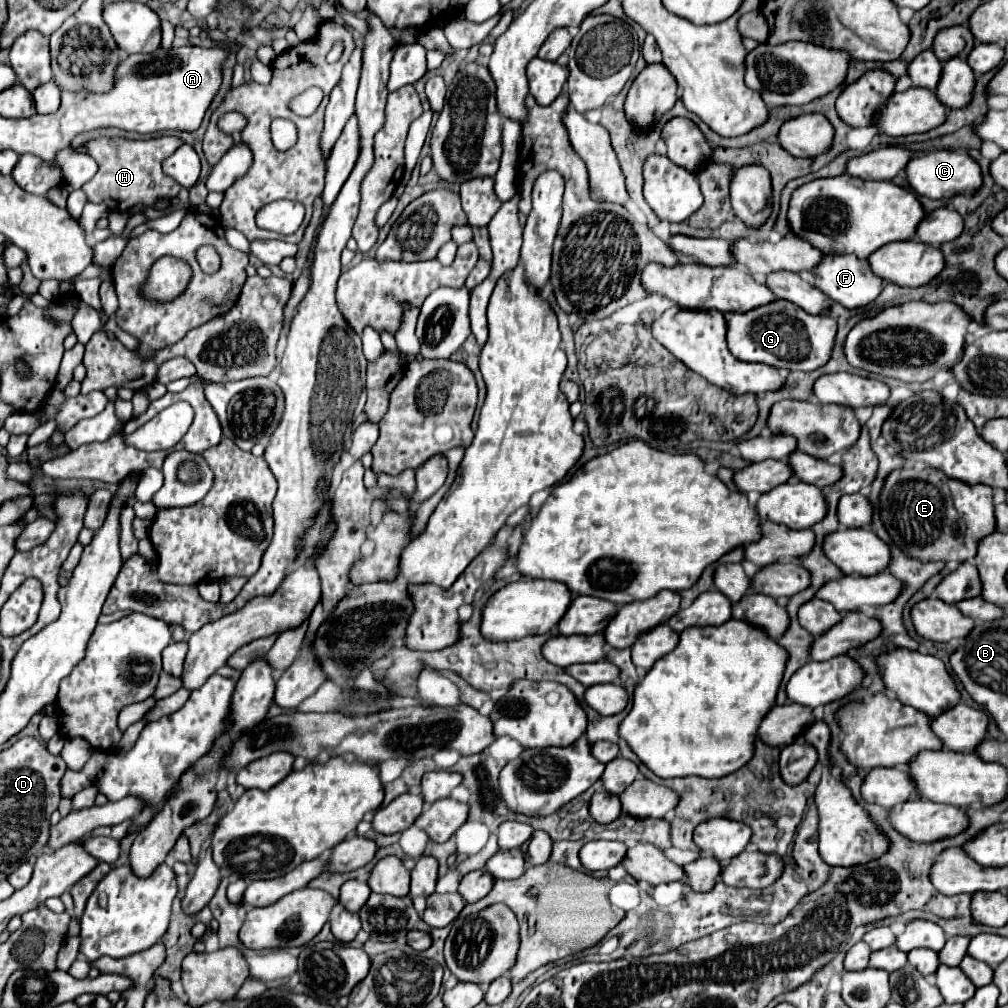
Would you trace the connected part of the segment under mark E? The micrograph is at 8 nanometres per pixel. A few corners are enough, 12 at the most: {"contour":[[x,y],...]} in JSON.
{"contour":[[891,471],[879,515],[919,561],[963,563],[995,531],[993,489]]}

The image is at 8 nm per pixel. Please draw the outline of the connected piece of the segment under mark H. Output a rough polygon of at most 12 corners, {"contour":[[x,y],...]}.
{"contour":[[97,137],[89,201],[127,213],[175,199],[161,161],[183,141]]}

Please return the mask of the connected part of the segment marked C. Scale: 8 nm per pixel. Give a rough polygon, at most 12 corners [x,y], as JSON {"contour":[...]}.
{"contour":[[949,149],[917,153],[909,187],[949,199],[983,183],[977,161]]}

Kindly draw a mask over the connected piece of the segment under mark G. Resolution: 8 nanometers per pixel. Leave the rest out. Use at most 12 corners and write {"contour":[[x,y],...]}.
{"contour":[[785,299],[725,313],[729,351],[779,369],[827,363],[837,323]]}

